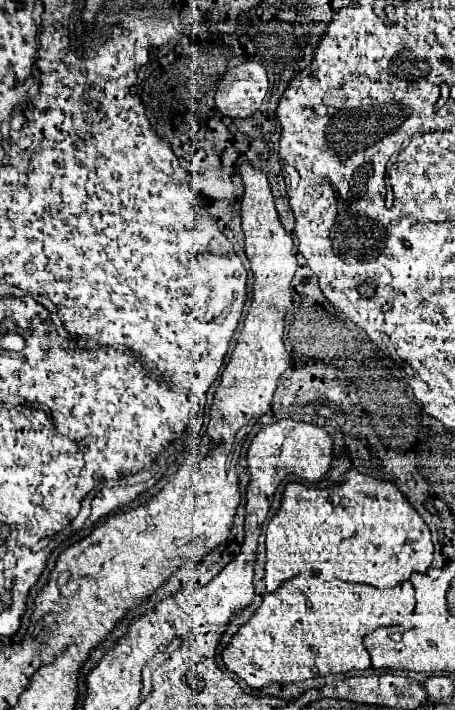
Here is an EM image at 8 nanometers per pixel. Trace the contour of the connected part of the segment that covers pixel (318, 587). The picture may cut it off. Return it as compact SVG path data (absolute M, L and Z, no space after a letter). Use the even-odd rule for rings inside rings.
M302 573L290 581L284 581L274 593L264 595L258 611L246 625L240 627L238 635L234 635L232 643L224 649L222 661L228 671L236 673L252 689L262 689L272 683L298 683L312 677L368 669L370 655L364 647L364 637L380 627L402 625L408 621L410 613L414 611L414 603L414 587L410 581L390 589L378 589L370 585L348 583L338 577L316 577Z

